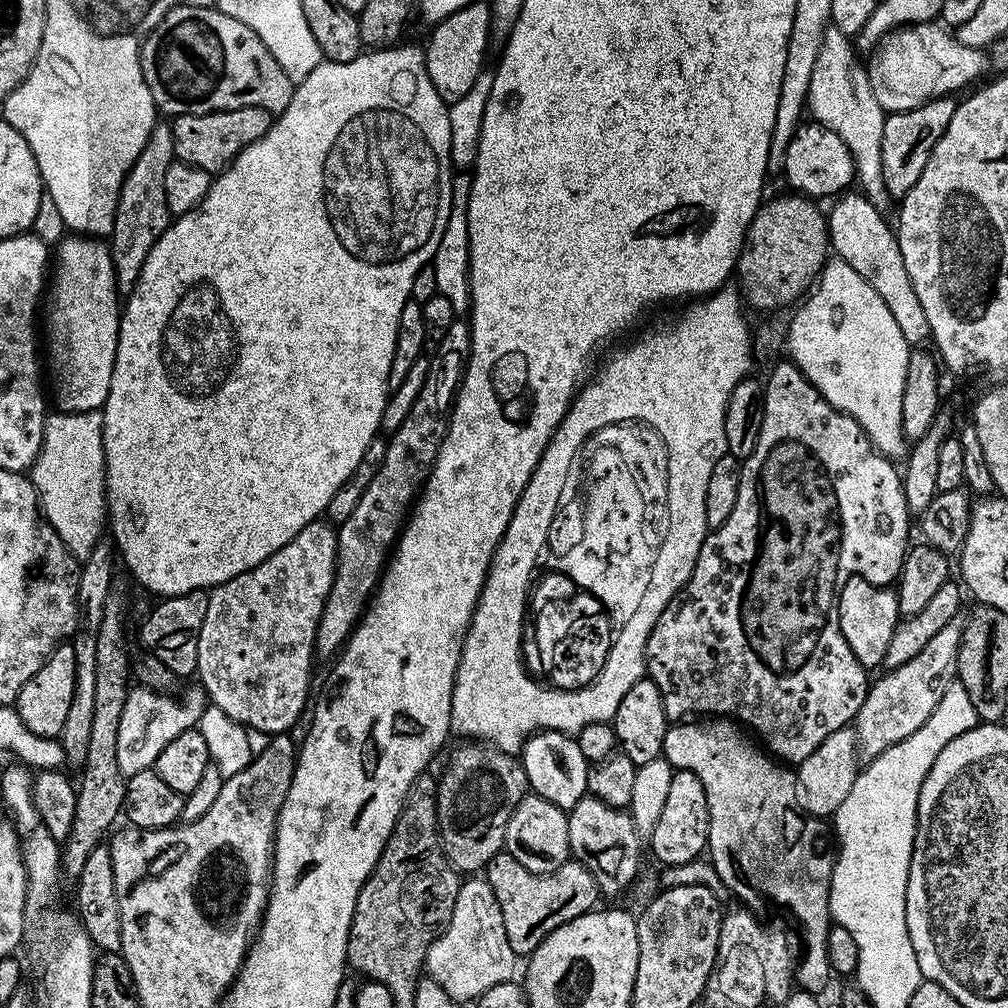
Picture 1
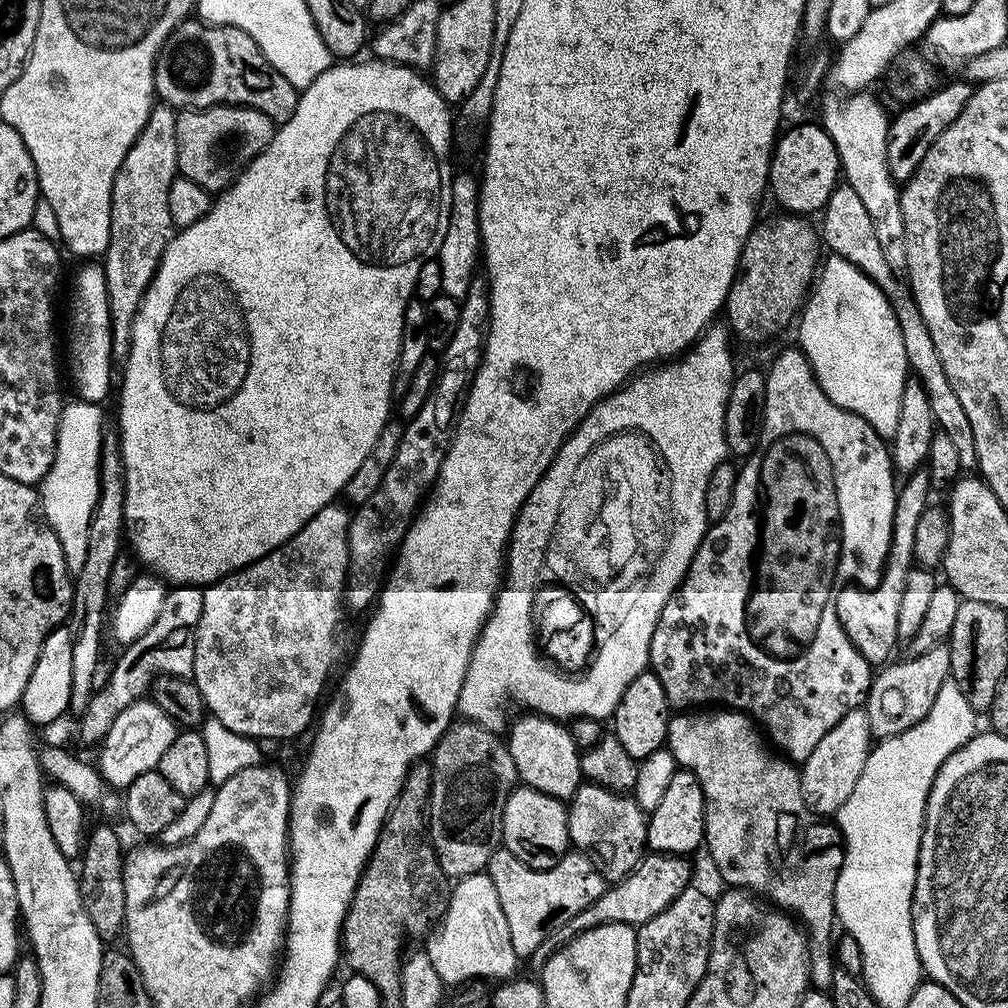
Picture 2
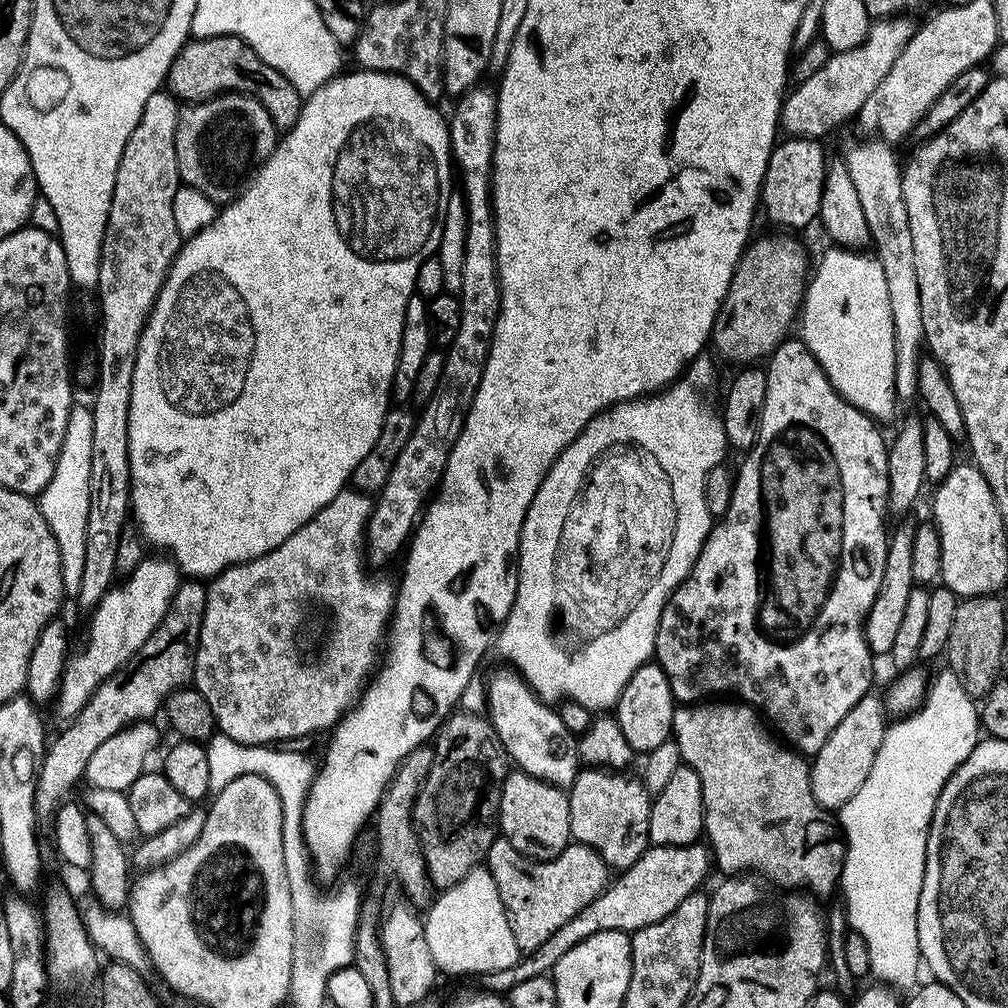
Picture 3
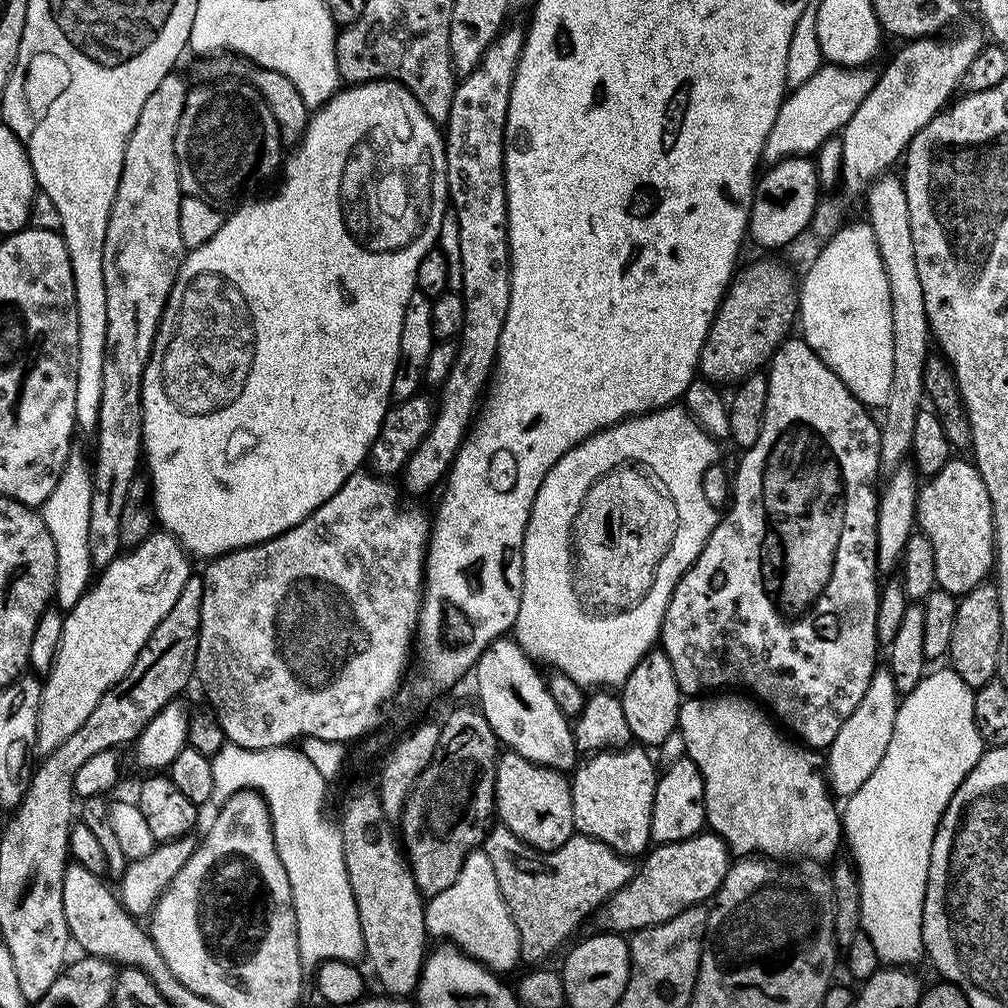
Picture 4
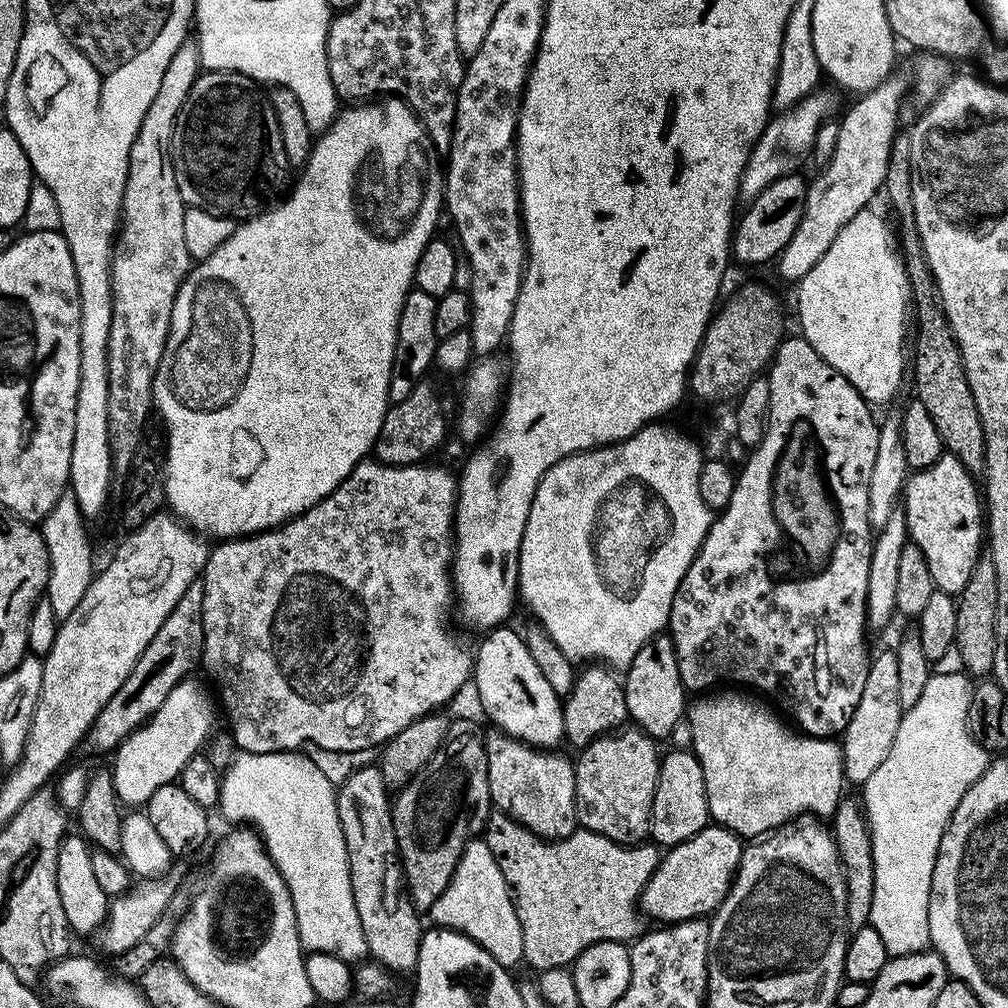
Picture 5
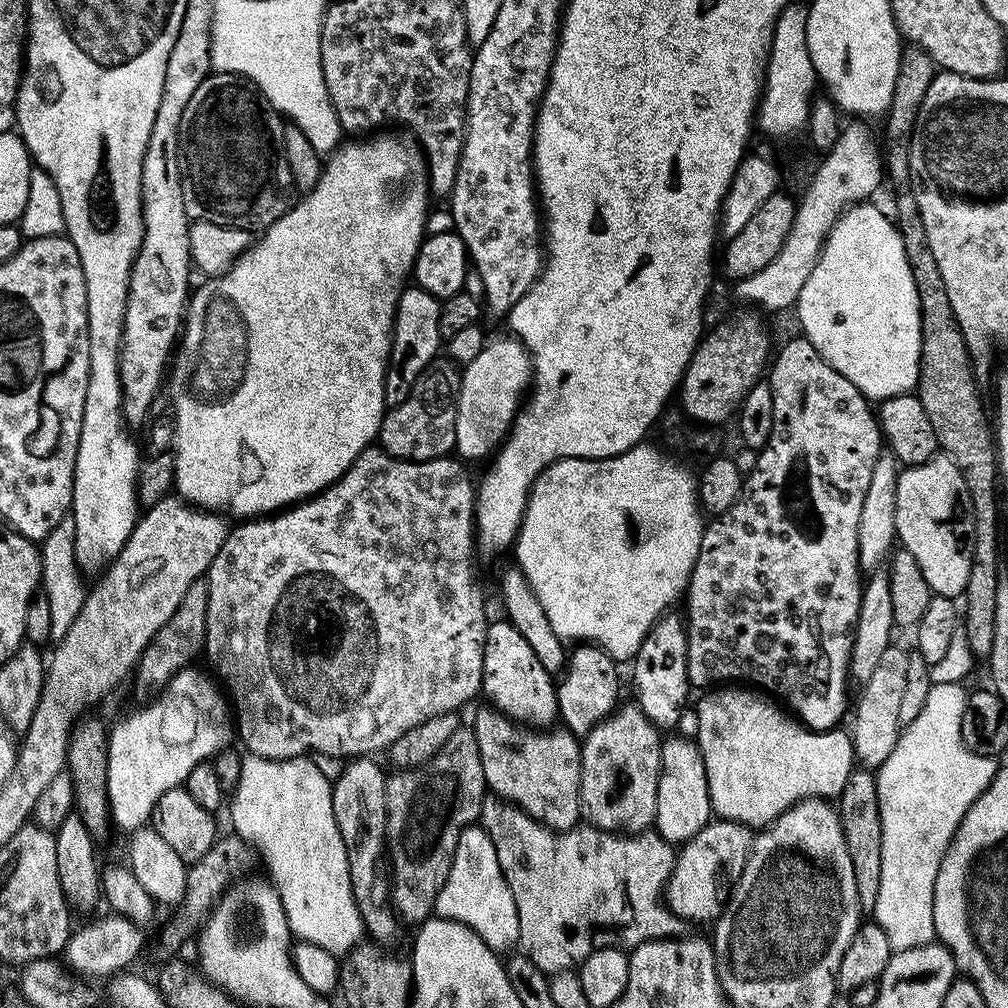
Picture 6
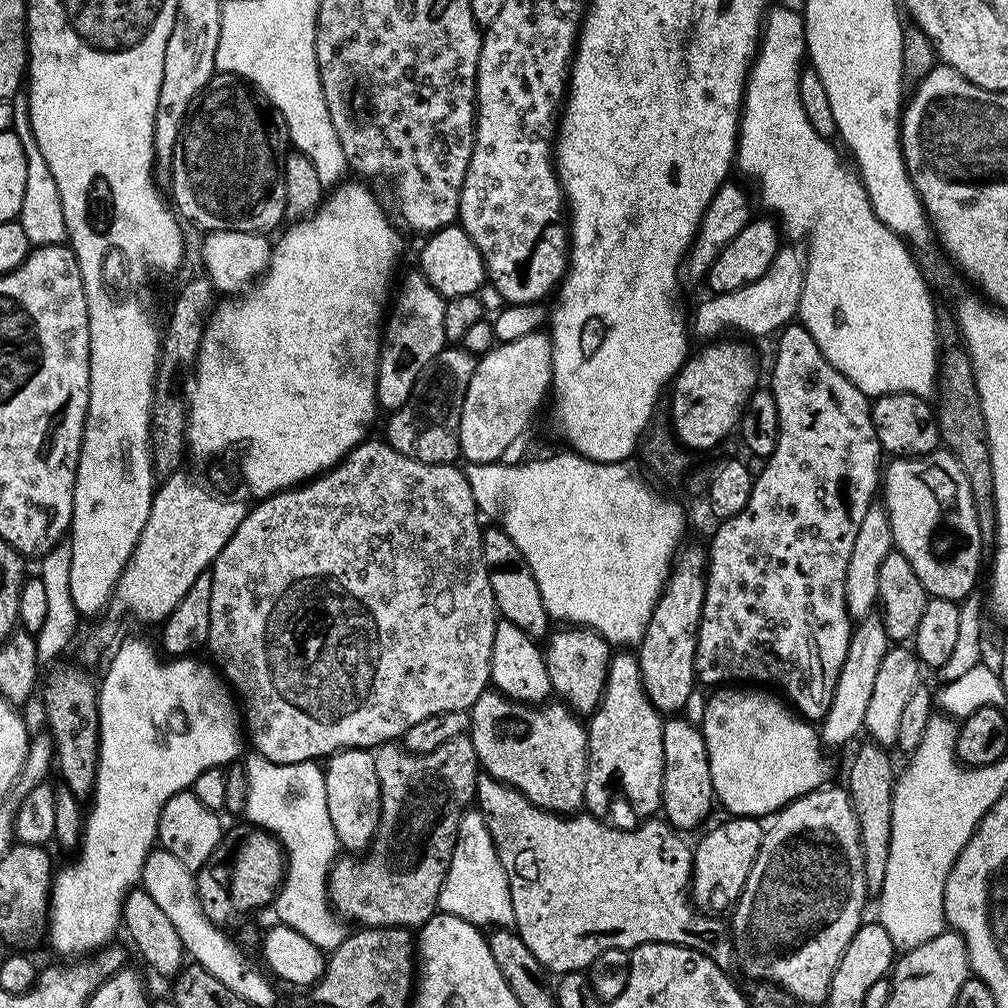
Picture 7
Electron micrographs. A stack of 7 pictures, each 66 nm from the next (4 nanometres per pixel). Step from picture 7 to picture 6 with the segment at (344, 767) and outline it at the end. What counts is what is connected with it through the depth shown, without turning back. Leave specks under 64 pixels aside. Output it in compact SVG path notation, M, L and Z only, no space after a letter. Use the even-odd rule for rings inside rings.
M352 758L347 761L344 773L335 777L332 785L332 801L334 802L334 822L338 822L338 830L342 834L342 842L346 846L346 858L350 870L350 882L352 893L356 899L356 905L360 911L360 917L364 920L365 933L373 941L388 942L399 934L402 929L390 903L390 880L386 875L386 772L383 772L372 758Z

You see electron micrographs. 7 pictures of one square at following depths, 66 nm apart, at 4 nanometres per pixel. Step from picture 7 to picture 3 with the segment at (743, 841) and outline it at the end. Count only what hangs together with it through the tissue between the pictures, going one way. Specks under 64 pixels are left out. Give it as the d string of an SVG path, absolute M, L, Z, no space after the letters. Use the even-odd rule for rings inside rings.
M703 843L683 844L682 846L649 846L645 852L634 862L634 866L623 869L620 876L611 881L594 898L594 902L586 902L570 922L558 926L538 950L521 955L514 966L506 966L506 970L494 970L493 972L481 972L478 977L481 989L497 994L507 994L514 990L521 982L526 982L530 978L547 976L551 973L552 967L566 954L566 950L574 950L578 942L586 942L594 934L603 932L627 932L629 934L642 930L646 926L654 926L654 922L662 922L690 894L701 891L704 879L708 876L708 871L713 871L714 861L711 851Z

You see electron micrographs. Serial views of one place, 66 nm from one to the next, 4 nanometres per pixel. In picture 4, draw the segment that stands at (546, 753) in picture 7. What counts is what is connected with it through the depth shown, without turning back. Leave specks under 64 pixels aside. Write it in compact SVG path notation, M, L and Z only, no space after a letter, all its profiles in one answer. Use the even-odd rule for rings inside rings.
M508 750L496 762L496 807L499 823L512 831L529 848L541 853L553 852L562 847L576 832L572 809L572 785L569 777L559 768L544 768L540 764L522 758L517 752Z

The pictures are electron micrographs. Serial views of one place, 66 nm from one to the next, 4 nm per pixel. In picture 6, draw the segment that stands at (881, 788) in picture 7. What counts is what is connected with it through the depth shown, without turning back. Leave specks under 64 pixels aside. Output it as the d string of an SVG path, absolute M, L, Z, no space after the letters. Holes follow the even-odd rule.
M853 770L850 778L846 778L846 786L838 797L838 811L846 834L846 846L850 850L860 907L868 910L875 905L878 886L882 882L882 818L878 806L876 778L871 771Z

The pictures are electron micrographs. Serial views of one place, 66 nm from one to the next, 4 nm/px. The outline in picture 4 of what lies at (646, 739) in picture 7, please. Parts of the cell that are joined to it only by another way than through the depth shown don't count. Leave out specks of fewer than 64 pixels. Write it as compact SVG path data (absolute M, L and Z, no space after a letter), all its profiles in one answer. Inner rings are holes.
M640 746L597 752L589 755L585 759L588 761L585 764L583 761L570 776L576 832L591 840L600 840L619 855L621 852L624 856L639 857L652 840L652 807L658 768L644 752L647 751Z

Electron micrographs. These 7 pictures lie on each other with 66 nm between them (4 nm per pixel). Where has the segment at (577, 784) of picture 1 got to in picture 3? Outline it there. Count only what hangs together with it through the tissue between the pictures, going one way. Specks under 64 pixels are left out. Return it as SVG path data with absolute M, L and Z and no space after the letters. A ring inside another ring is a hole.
M500 666L486 680L486 715L491 720L502 746L517 769L534 778L553 784L555 788L571 788L582 765L576 753L577 737L562 726L559 711L532 691L519 672Z

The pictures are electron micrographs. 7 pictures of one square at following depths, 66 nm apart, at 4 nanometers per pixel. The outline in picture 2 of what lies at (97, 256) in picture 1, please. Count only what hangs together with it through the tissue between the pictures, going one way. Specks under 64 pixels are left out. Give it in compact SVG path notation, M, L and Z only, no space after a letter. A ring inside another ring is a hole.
M96 262L96 264L84 264L76 272L76 277L72 280L72 293L68 296L68 368L66 364L66 372L72 375L72 388L76 391L75 395L81 400L86 402L94 402L100 404L104 402L104 399L108 396L108 391L113 391L114 388L114 376L112 380L112 367L114 367L114 361L112 359L112 319L110 318L110 302L108 301L108 295L106 294L106 274L104 273L103 263Z

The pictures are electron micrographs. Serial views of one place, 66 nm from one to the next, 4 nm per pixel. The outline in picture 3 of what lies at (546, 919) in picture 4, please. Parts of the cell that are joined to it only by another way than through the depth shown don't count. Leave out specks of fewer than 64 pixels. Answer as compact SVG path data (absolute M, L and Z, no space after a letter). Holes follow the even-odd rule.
M497 838L488 851L486 867L494 878L494 886L498 886L498 894L502 898L502 906L514 934L514 942L518 942L521 953L524 954L538 950L538 946L542 946L542 942L546 942L546 938L550 938L550 934L558 930L558 926L570 922L570 918L574 918L574 914L578 914L578 910L582 910L586 902L594 902L594 898L598 898L598 894L610 880L610 869L603 858L594 849L575 842L552 860L532 860L514 850L508 840Z

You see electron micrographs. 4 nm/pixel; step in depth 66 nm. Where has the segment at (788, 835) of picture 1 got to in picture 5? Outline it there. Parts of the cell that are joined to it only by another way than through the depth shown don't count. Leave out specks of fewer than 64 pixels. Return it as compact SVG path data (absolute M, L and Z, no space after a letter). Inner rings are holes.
M724 691L728 692L721 696L697 695L686 712L693 731L690 748L695 752L706 778L709 817L721 828L728 828L741 838L759 837L781 822L805 814L831 817L845 795L843 747L835 739L809 736L792 726L787 728L762 701L755 700L760 699L755 695L735 696L732 693L735 691Z

